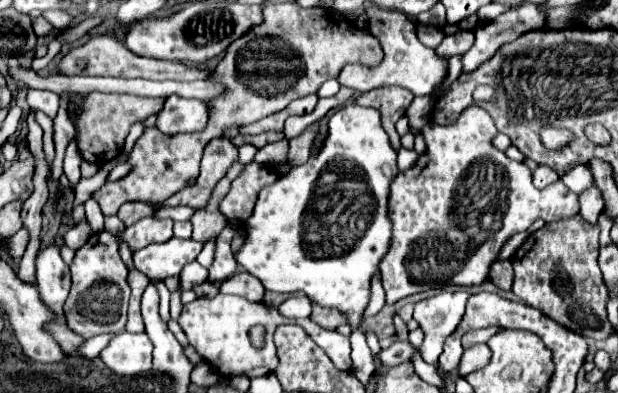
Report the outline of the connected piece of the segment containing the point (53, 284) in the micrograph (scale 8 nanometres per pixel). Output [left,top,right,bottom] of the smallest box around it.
[36,243,70,319]

